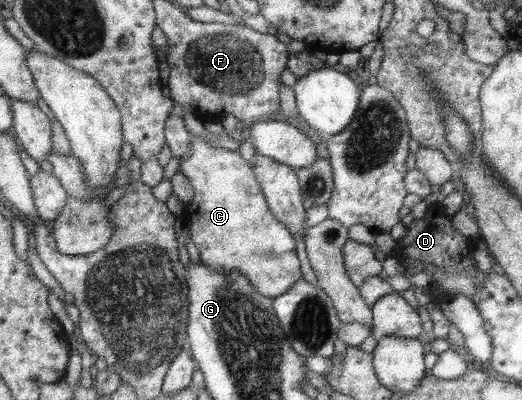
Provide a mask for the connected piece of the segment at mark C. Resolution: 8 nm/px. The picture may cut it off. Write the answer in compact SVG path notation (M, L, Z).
M198 134L191 135L189 151L183 155L180 159L178 172L181 173L191 185L194 190L192 199L188 202L187 211L185 217L185 225L188 230L191 242L196 246L198 250L198 258L203 266L208 266L211 270L236 270L241 276L248 278L249 284L256 290L257 294L263 295L269 299L285 293L285 290L299 280L299 264L297 264L297 258L295 258L295 240L291 233L272 215L268 209L267 200L263 200L263 191L261 190L260 183L256 181L256 176L251 174L251 166L247 164L247 161L243 158L239 158L239 154L229 154L225 149L213 149L211 144L205 142L203 138L200 138Z

